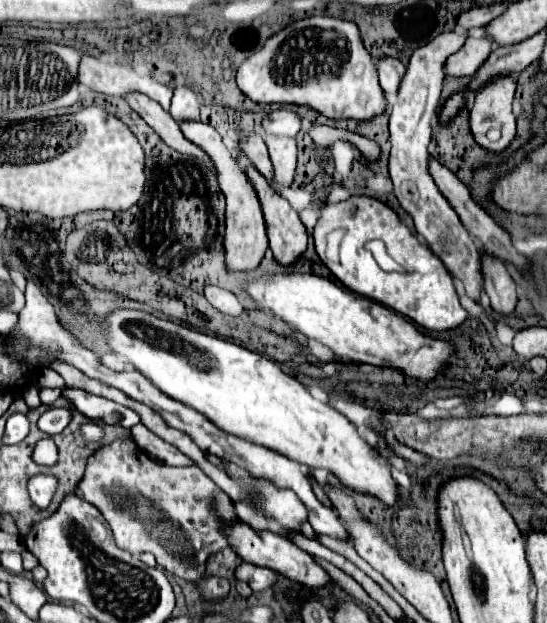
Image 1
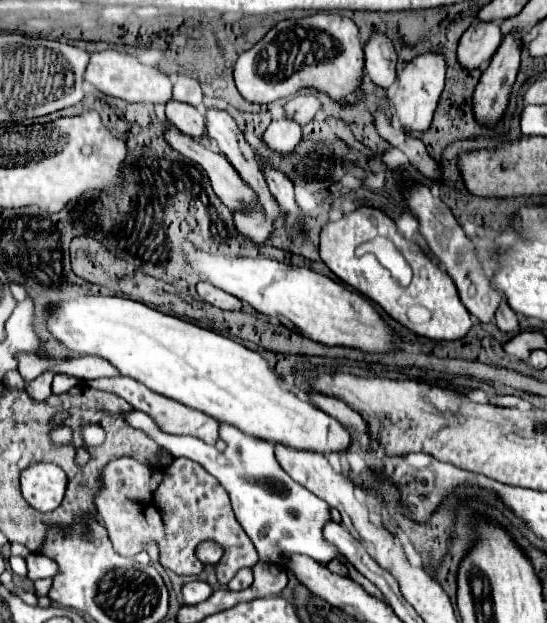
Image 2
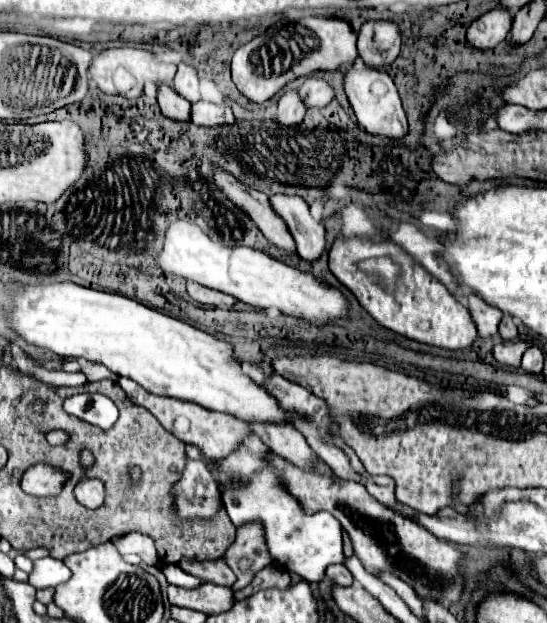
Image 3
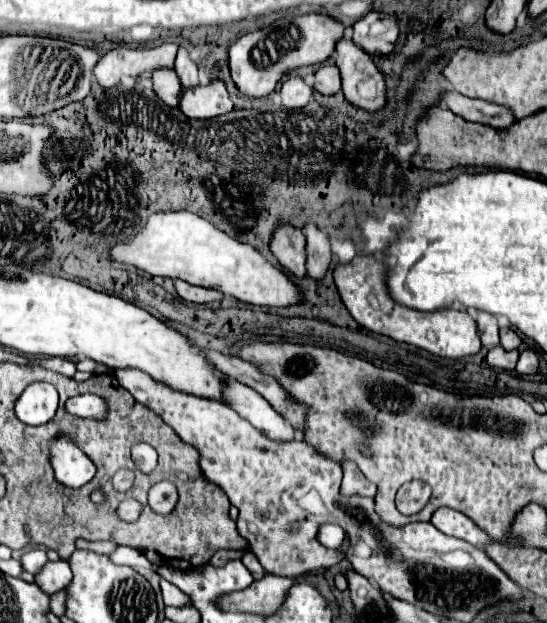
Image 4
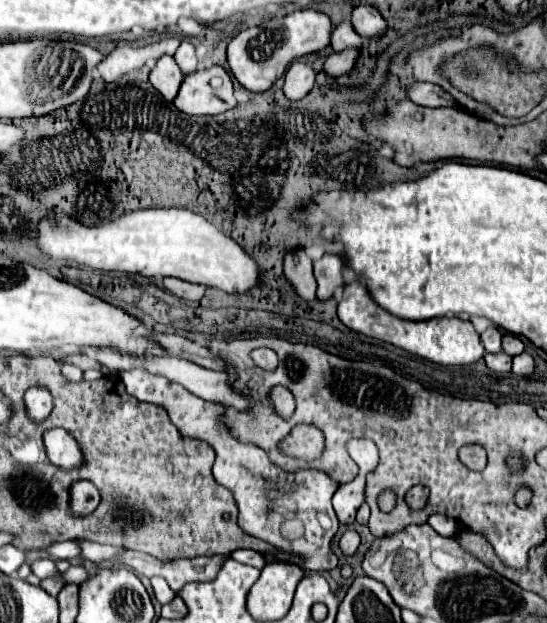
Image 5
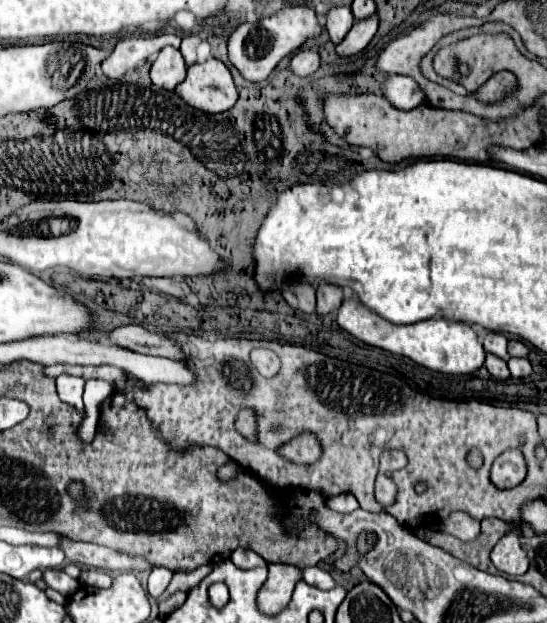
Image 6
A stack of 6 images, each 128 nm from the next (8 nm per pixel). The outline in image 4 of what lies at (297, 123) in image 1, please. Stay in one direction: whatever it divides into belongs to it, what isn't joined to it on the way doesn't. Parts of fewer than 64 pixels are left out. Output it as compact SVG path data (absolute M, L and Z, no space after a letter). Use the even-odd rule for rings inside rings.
M322 66L314 74L314 90L320 94L336 94L340 90L340 70L336 66Z

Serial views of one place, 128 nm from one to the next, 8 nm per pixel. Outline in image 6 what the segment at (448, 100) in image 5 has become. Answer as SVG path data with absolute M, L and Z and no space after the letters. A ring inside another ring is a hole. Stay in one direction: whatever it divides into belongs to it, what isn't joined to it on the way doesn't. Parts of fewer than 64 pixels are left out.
M386 76L382 82L382 96L400 110L412 110L424 102L424 94L418 84L408 76Z

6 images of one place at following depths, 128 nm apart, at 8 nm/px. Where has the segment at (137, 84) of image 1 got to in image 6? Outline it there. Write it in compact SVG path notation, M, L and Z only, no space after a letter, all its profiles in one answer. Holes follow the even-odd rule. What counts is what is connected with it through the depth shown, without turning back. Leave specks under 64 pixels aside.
M160 34L160 36L130 36L116 44L112 54L102 62L102 70L108 78L120 78L130 68L136 68L140 62L144 62L150 54L162 50L164 46L180 46L178 34Z

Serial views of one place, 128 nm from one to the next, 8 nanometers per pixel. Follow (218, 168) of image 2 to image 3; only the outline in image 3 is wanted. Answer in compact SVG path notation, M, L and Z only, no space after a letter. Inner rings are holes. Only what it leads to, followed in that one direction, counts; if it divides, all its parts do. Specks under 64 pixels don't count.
M216 174L216 176L222 192L256 222L256 226L268 238L268 242L272 242L280 250L296 254L294 238L292 234L288 234L288 226L284 226L284 220L280 220L274 208L270 208L270 198L266 194L252 190L244 184L238 184L230 174Z

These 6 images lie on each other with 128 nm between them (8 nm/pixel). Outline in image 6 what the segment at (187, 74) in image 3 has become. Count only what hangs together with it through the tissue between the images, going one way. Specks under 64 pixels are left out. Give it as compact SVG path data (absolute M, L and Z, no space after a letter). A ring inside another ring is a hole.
M186 34L186 36L182 38L180 52L182 52L182 56L184 56L184 60L186 60L188 66L196 62L196 48L198 48L200 42L202 42L202 38L200 38L198 34Z

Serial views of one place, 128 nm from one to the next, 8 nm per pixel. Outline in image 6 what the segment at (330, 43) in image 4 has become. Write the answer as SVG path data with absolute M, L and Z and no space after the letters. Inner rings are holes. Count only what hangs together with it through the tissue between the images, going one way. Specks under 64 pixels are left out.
M284 6L282 10L278 10L268 18L240 24L228 38L228 58L246 80L260 82L276 68L276 64L284 56L292 54L308 38L318 34L320 34L320 24L316 20L314 10L310 10L308 6Z

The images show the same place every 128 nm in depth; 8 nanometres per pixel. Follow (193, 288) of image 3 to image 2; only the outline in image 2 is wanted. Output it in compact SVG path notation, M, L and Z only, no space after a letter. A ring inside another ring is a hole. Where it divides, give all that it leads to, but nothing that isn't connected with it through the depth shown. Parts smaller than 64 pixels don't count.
M198 282L196 290L198 290L198 296L204 302L208 302L216 308L222 308L222 310L240 310L242 308L242 302L236 296L232 296L232 294L220 290L220 288L214 288L208 282Z

